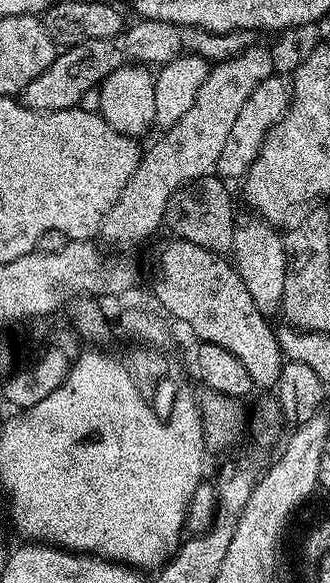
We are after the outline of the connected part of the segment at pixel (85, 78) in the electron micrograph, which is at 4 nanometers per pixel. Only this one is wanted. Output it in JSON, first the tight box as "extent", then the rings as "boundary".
{"extent":[20,19,248,112],"boundary":[[[139,19],[138,24],[127,27],[113,40],[89,40],[87,44],[71,44],[55,55],[52,66],[32,78],[28,86],[20,93],[20,99],[26,108],[37,112],[55,112],[77,108],[85,101],[89,92],[98,85],[112,70],[121,64],[141,64],[143,66],[161,66],[172,62],[177,56],[197,54],[207,62],[230,60],[248,47],[248,40],[240,32],[205,32],[202,28],[182,28],[172,22],[152,22]]]}

